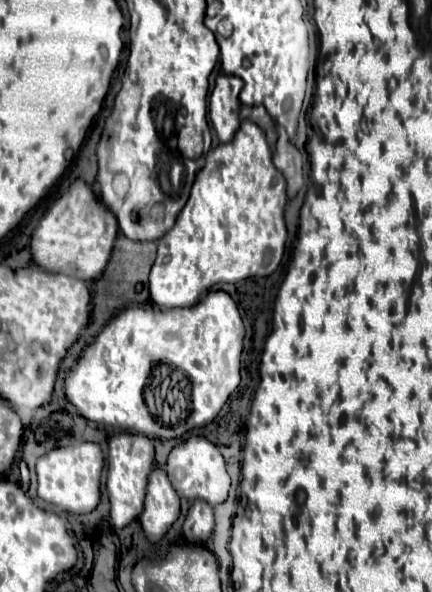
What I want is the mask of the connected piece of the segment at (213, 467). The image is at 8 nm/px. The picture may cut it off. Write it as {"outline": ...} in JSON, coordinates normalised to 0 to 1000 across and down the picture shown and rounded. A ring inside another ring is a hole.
{"outline":[[[435,735],[431,742],[412,745],[412,752],[398,758],[389,772],[384,789],[398,809],[398,819],[407,823],[407,829],[417,829],[417,840],[431,840],[435,846],[472,843],[486,853],[505,853],[528,836],[532,802],[523,796],[519,769],[509,765],[505,752],[486,748],[472,735]]]}

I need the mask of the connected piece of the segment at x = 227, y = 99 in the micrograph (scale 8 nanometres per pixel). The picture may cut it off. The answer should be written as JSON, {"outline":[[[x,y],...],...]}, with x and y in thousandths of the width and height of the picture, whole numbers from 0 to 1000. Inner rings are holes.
{"outline":[[[509,123],[500,133],[500,144],[486,157],[481,194],[505,225],[505,235],[514,242],[537,235],[537,228],[546,225],[546,215],[556,211],[556,201],[551,201],[556,150],[560,150],[556,130]]]}

